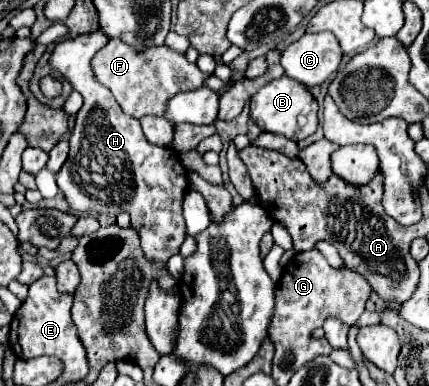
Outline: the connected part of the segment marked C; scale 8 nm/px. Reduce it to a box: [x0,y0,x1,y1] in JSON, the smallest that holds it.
[280,32,342,88]

